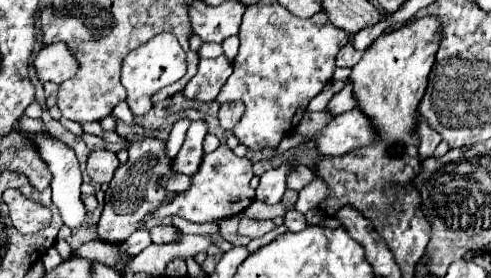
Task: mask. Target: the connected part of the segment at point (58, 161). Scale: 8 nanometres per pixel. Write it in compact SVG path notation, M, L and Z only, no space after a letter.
M27 133L29 135L29 141L35 145L39 157L43 159L43 163L47 163L51 175L53 175L53 181L51 181L51 189L53 189L53 203L55 207L59 209L61 217L63 217L63 223L69 225L71 229L81 229L85 227L85 217L87 217L87 209L81 201L81 171L79 171L79 161L75 157L75 151L63 143L61 139L53 137L53 135L45 135L45 133Z

